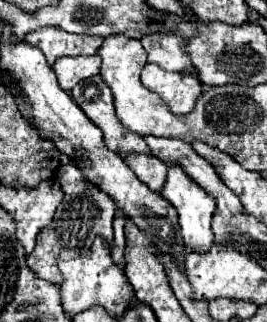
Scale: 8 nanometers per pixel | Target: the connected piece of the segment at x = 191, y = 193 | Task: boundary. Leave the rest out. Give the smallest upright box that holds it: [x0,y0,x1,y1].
[161,165,213,253]

